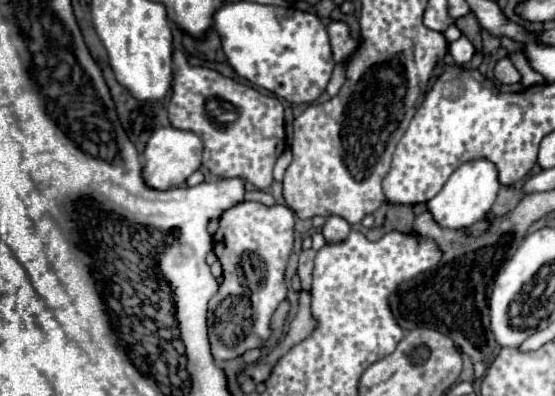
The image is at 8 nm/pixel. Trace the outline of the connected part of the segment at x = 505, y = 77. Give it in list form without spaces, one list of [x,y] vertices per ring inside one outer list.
[[[501,58],[501,60],[497,62],[497,66],[495,66],[493,72],[495,72],[495,78],[497,78],[501,84],[515,84],[515,82],[521,80],[517,68],[511,64],[511,60],[505,60],[505,58]]]

